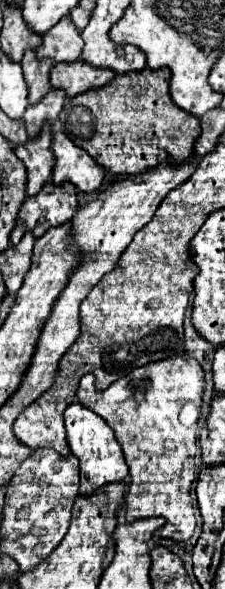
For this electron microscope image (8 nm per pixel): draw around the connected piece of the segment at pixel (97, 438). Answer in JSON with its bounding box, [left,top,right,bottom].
[64,403,128,495]

